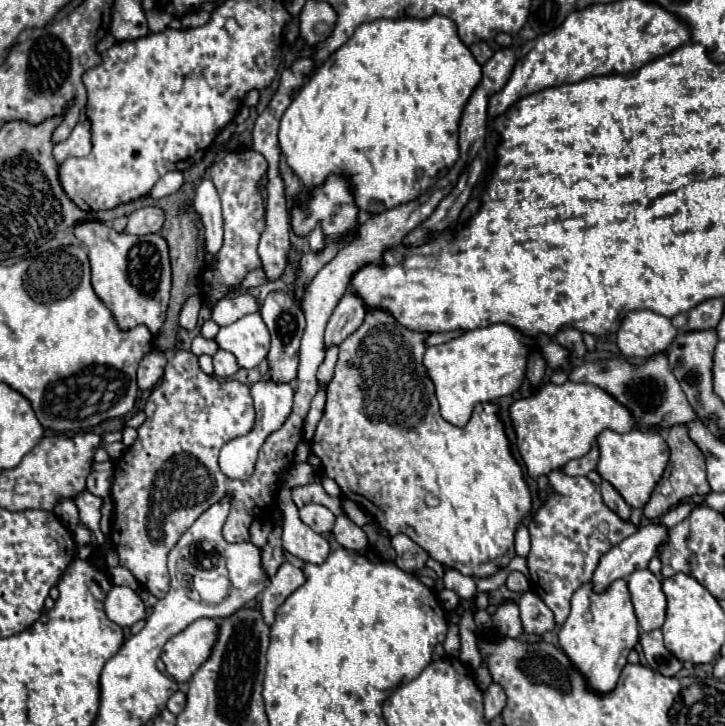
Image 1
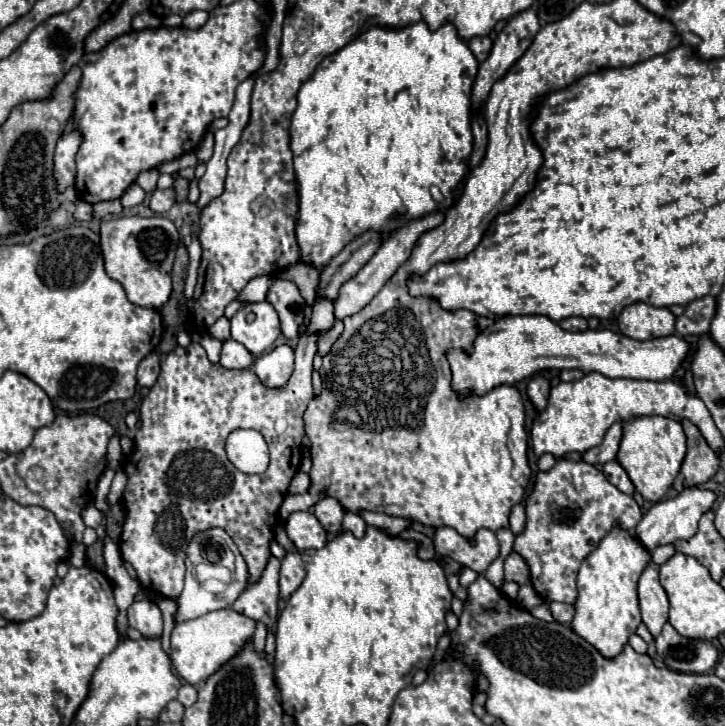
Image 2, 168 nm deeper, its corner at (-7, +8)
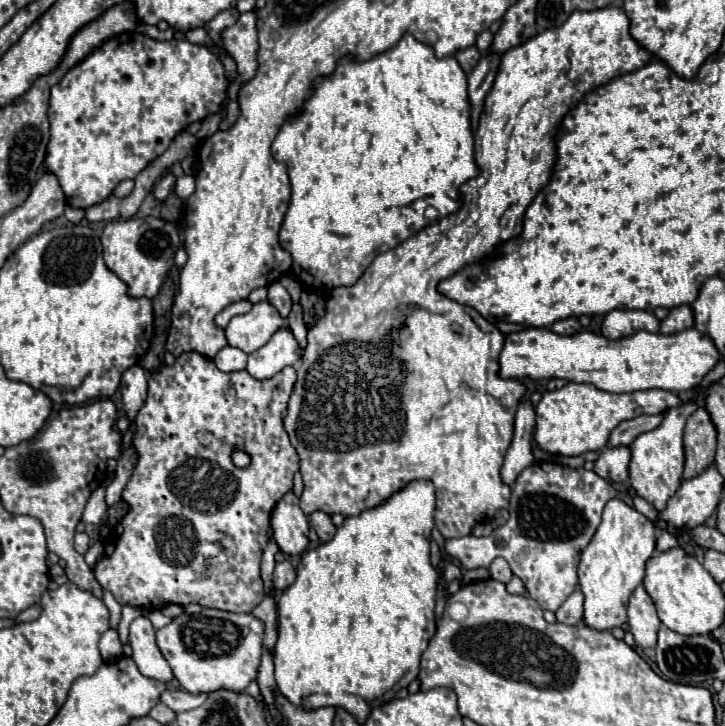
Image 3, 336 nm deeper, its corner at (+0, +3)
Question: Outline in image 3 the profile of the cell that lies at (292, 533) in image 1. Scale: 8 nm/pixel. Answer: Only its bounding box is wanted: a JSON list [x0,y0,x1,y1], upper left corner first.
[271,493,309,555]

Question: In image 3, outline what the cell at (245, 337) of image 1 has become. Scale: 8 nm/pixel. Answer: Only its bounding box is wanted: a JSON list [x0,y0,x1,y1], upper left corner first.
[225,301,285,353]

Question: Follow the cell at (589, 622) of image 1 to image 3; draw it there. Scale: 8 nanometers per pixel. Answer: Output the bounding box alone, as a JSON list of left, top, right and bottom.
[579,497,655,631]

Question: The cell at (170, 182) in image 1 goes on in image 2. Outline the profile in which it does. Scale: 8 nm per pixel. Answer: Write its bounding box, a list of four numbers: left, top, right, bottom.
[136,170,160,194]

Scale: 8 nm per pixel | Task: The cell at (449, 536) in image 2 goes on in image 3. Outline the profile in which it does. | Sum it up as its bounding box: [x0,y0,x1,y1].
[445,461,615,611]

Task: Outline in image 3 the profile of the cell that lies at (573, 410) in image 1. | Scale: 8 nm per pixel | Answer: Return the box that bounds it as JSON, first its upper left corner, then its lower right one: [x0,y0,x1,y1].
[535,383,681,455]

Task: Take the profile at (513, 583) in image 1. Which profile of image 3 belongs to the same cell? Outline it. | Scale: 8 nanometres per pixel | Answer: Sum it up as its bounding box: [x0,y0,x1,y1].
[489,557,513,583]

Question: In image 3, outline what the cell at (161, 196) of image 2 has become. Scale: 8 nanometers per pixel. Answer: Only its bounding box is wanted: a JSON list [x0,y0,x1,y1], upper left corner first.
[155,173,175,201]

